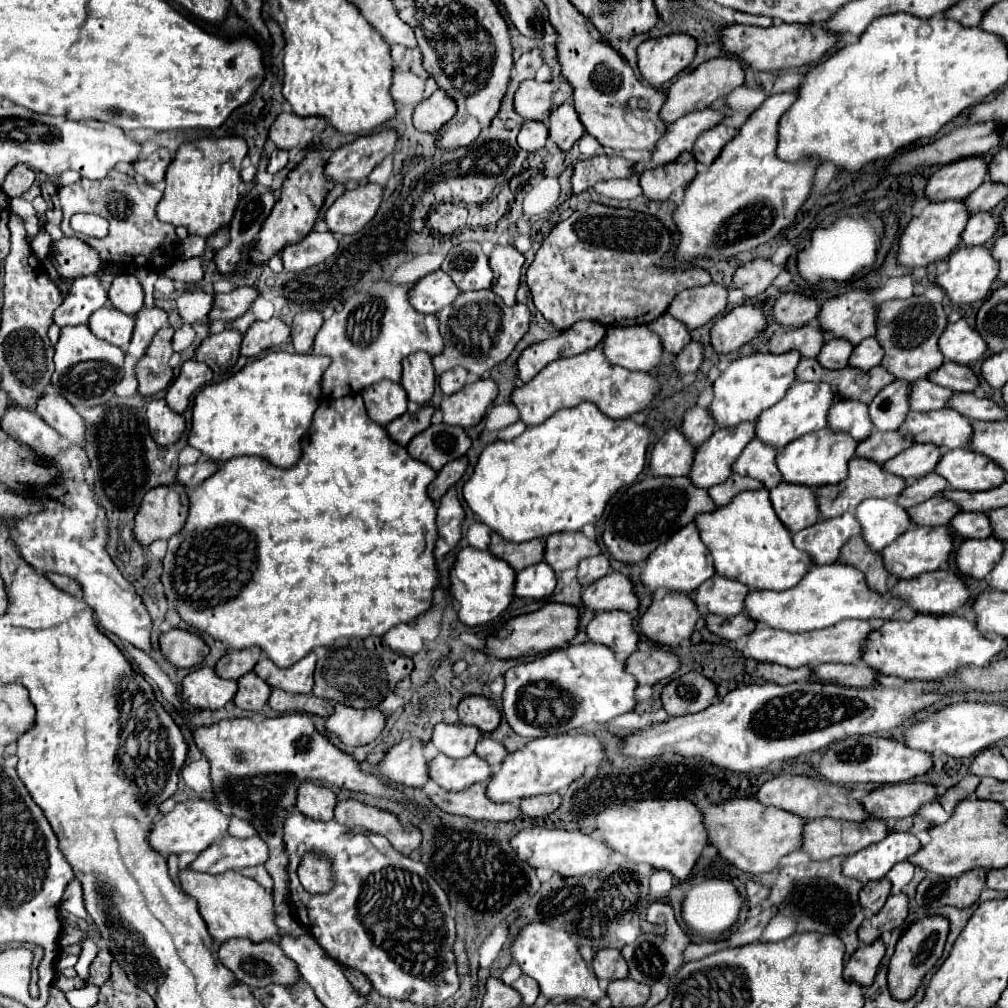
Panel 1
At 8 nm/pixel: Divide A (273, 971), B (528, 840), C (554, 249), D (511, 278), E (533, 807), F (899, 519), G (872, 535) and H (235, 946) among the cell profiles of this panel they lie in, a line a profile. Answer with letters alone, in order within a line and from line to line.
A H
B
C
D
E
F G

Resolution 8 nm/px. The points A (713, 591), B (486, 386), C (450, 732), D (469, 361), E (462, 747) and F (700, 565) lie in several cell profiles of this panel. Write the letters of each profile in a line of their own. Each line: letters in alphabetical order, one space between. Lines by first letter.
A
B
C E
D
F

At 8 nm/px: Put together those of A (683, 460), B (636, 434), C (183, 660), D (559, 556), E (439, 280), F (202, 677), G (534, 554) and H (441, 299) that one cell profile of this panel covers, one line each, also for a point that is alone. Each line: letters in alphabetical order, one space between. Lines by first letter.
A
B
C
D
E H
F
G

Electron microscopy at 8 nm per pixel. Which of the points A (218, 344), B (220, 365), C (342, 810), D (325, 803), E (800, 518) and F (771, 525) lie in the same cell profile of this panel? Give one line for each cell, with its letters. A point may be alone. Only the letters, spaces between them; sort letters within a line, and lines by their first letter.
A B
C
D
E
F

